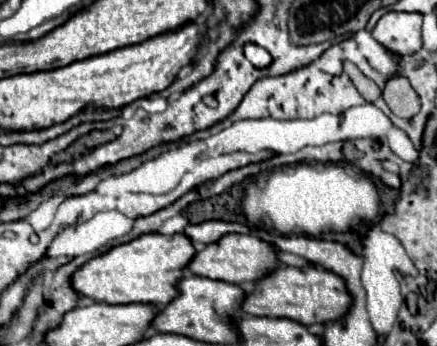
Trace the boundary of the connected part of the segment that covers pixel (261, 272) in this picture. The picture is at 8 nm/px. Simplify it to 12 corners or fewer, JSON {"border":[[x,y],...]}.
{"border":[[247,234],[207,244],[195,276],[255,282],[273,270],[271,244]]}

